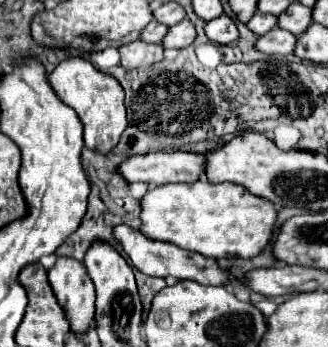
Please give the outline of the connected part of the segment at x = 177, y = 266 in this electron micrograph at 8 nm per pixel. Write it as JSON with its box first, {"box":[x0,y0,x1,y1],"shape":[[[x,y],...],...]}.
{"box":[113,224,229,286],"shape":[[[125,224],[115,226],[113,236],[115,236],[115,240],[119,240],[119,244],[123,244],[123,250],[131,258],[133,266],[147,276],[161,276],[161,278],[173,276],[177,280],[193,280],[193,282],[211,284],[211,286],[223,286],[229,282],[229,272],[225,268],[221,268],[217,264],[217,260],[213,260],[213,258],[203,258],[201,254],[191,254],[189,250],[183,250],[175,244],[151,242],[149,238],[143,238],[143,234],[139,234],[139,230],[133,230]]]}

